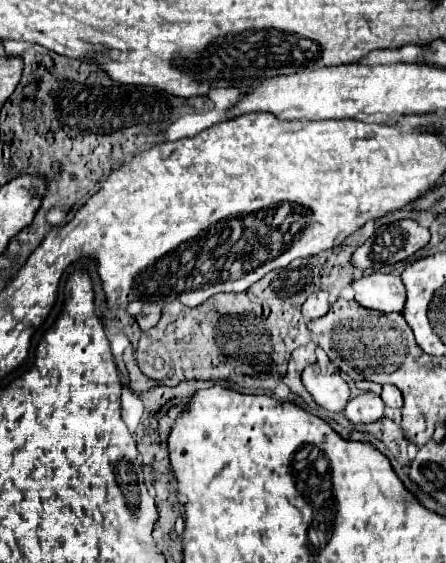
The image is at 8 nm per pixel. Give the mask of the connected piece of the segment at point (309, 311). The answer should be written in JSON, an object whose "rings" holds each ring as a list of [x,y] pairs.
{"rings":[[[319,291],[315,295],[311,295],[305,305],[303,305],[303,317],[305,319],[319,319],[329,311],[329,301],[327,301],[327,293]]]}

